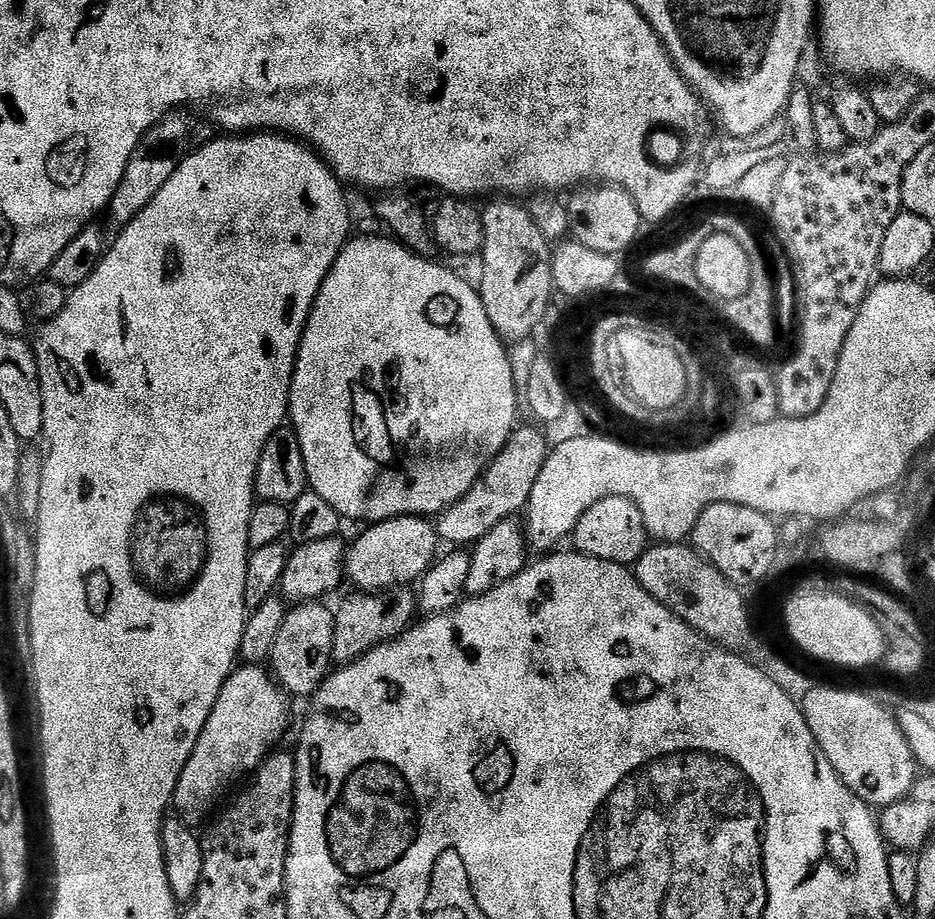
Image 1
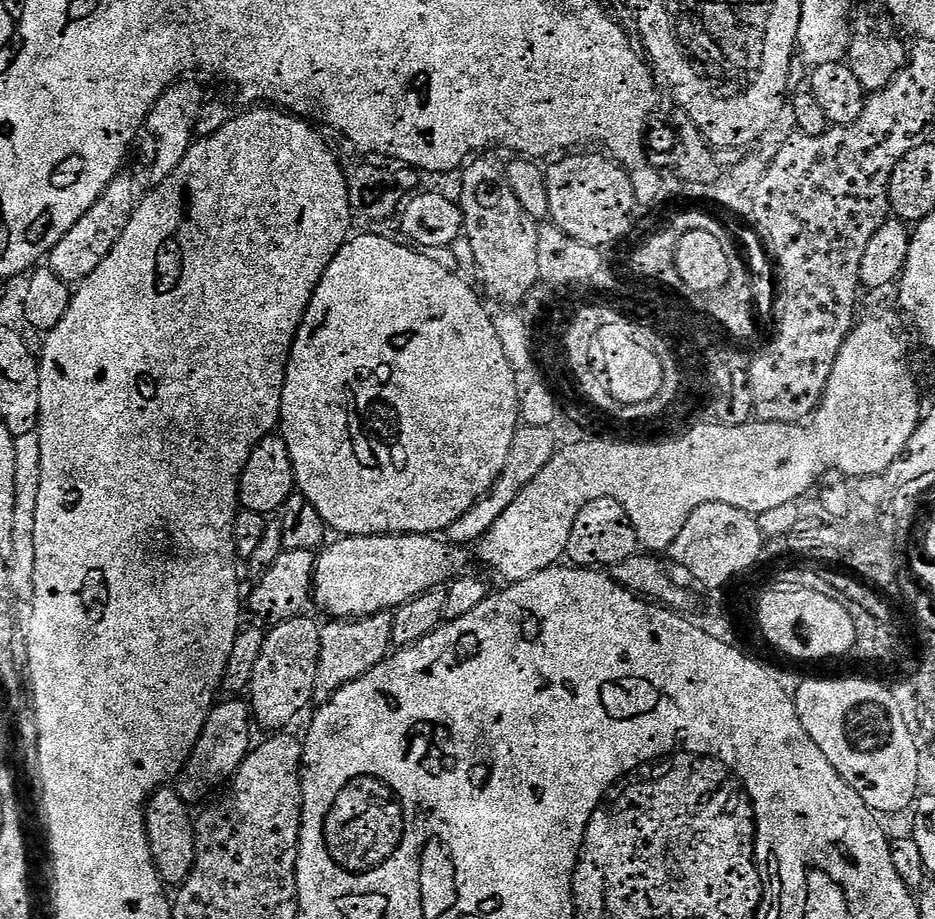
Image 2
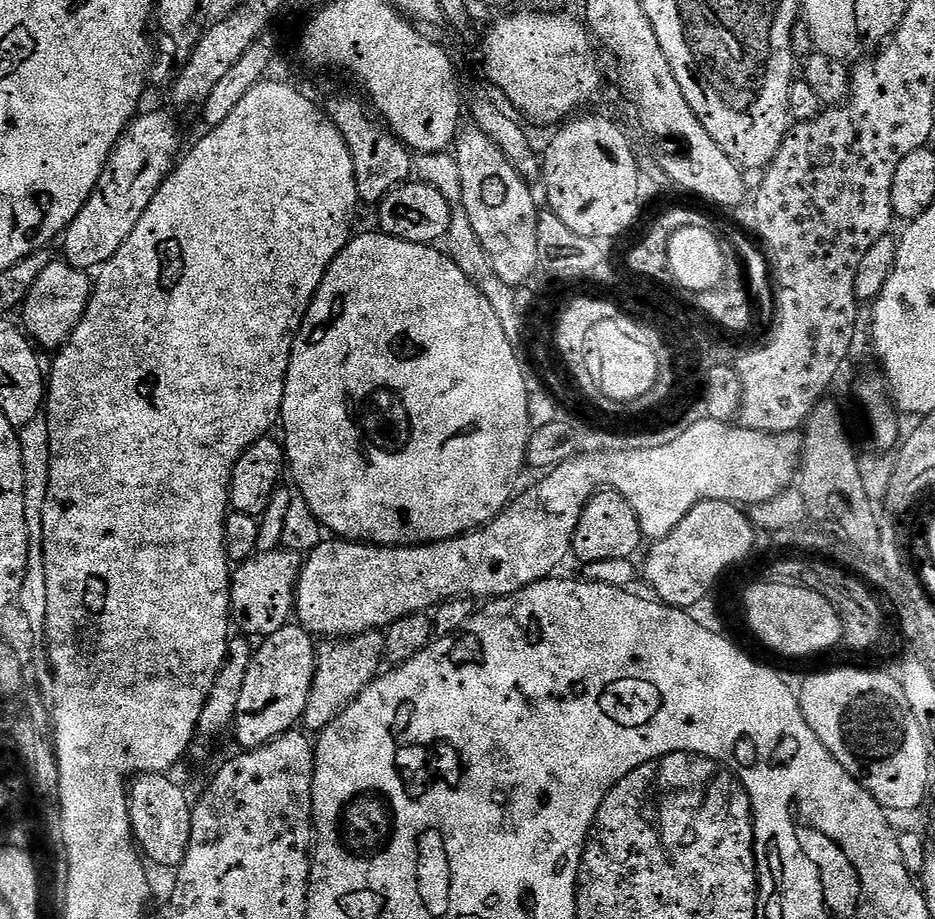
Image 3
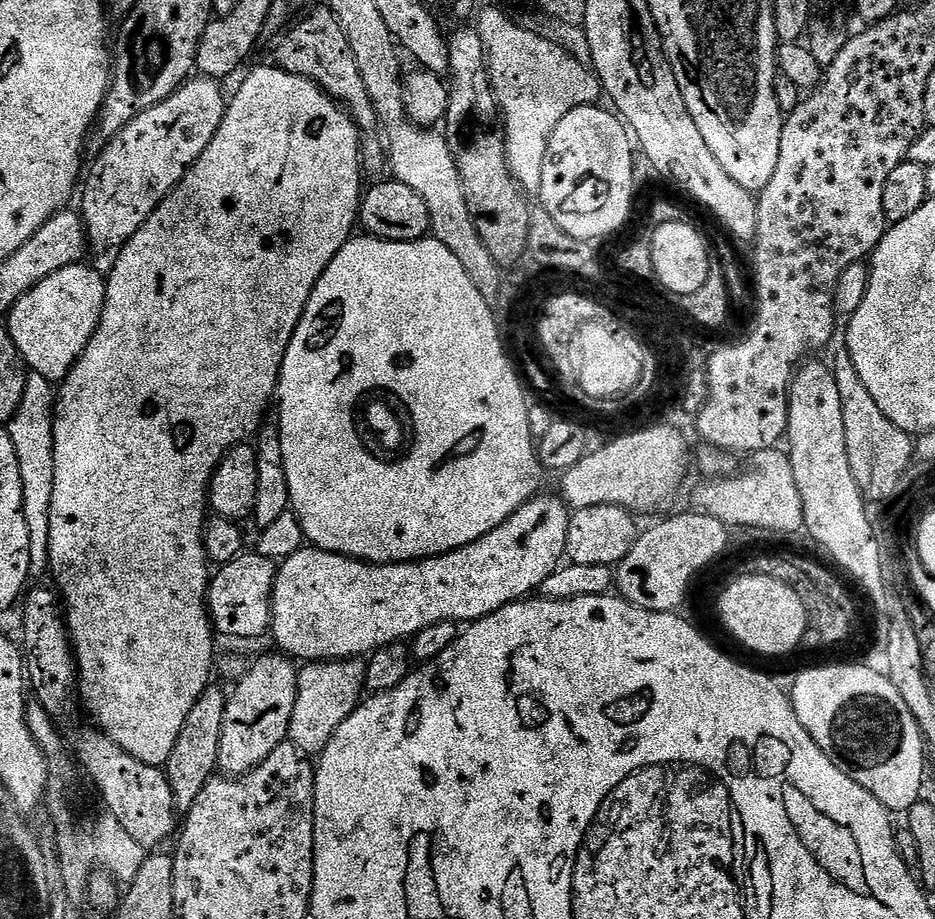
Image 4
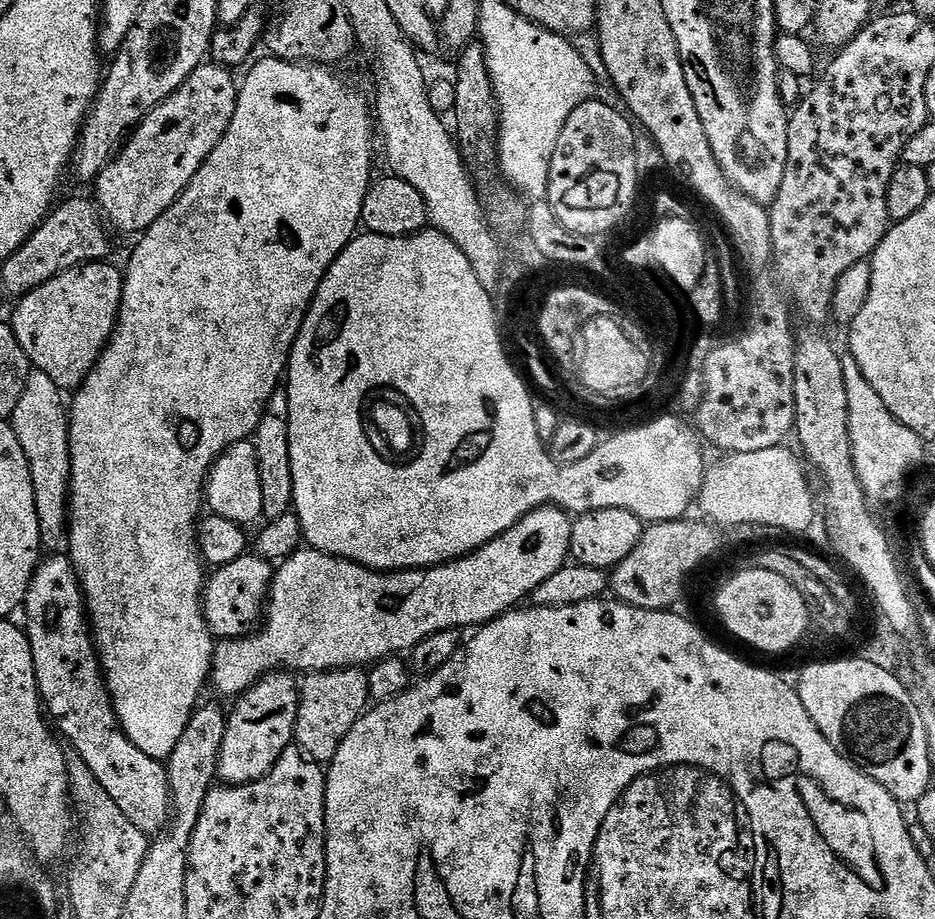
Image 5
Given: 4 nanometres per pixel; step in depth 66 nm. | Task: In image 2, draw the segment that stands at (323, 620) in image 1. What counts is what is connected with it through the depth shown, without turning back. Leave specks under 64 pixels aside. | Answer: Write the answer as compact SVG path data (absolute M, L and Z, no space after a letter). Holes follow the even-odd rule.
M296 616L293 620L284 620L276 629L269 631L264 637L264 646L257 665L254 666L250 693L251 707L254 709L254 720L257 725L268 730L280 730L283 724L288 724L308 703L312 696L317 695L316 679L320 677L320 654L322 651L322 624L311 620L308 616Z

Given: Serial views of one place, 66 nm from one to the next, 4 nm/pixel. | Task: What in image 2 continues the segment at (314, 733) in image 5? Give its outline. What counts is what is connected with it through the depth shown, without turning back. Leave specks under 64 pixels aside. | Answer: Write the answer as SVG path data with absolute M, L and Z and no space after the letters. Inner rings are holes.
M391 611L361 615L359 618L340 618L322 634L320 654L320 677L316 679L316 691L327 698L342 686L354 682L374 666L378 666L390 655L394 616Z

